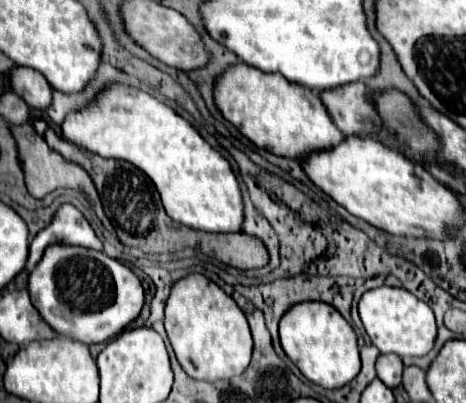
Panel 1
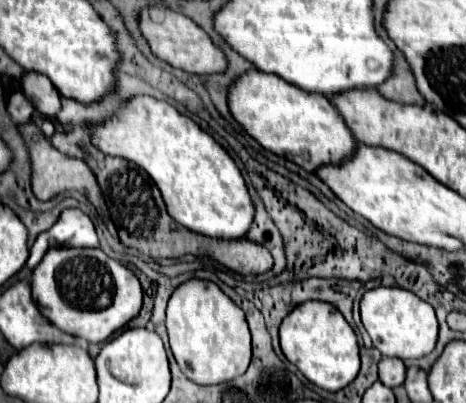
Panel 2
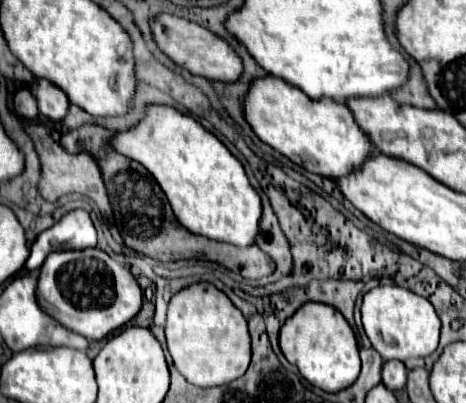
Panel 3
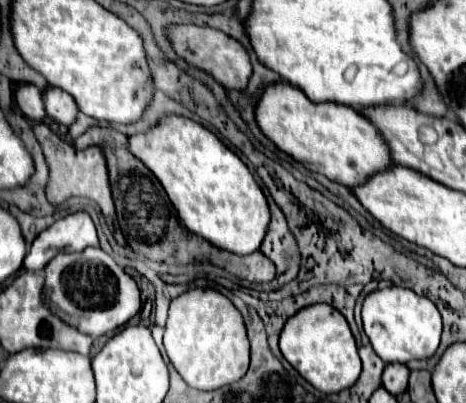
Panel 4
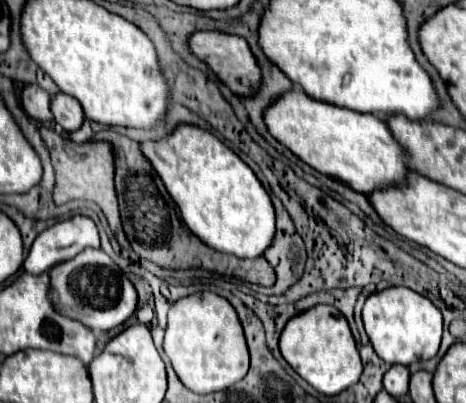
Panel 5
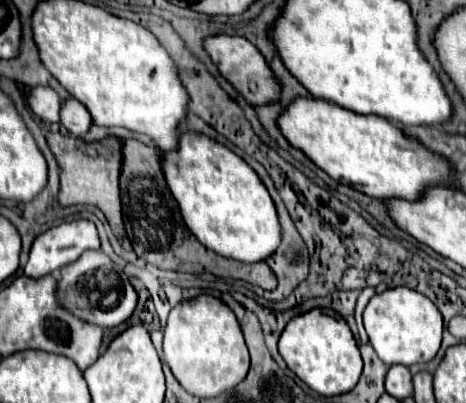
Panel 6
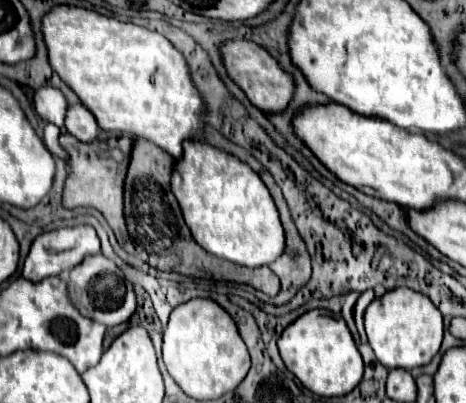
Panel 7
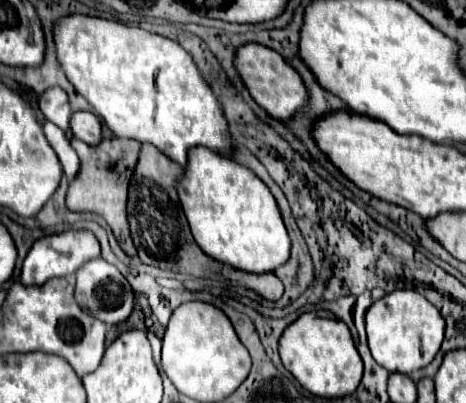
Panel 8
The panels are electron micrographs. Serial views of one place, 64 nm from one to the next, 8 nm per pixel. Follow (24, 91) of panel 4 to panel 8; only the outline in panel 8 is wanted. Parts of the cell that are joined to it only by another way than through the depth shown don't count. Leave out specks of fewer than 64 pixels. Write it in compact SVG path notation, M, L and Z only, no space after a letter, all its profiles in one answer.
M48 88L48 92L42 92L38 98L38 108L46 120L54 122L62 130L68 130L68 120L70 120L72 108L70 108L68 96L62 88Z

